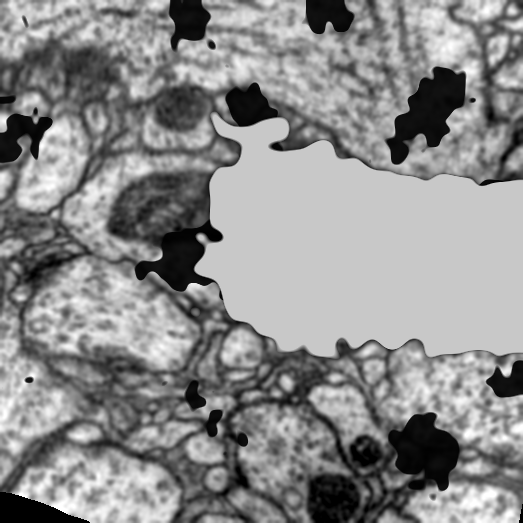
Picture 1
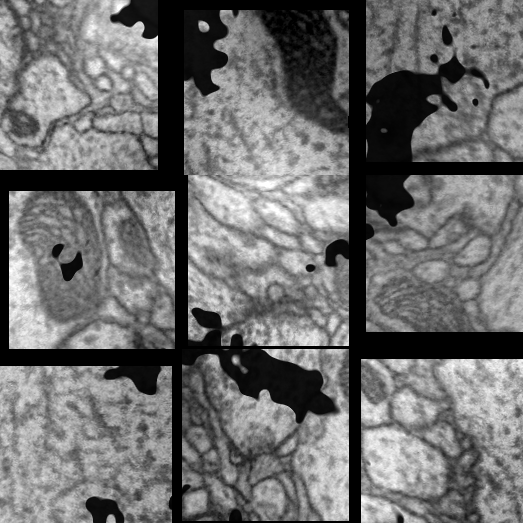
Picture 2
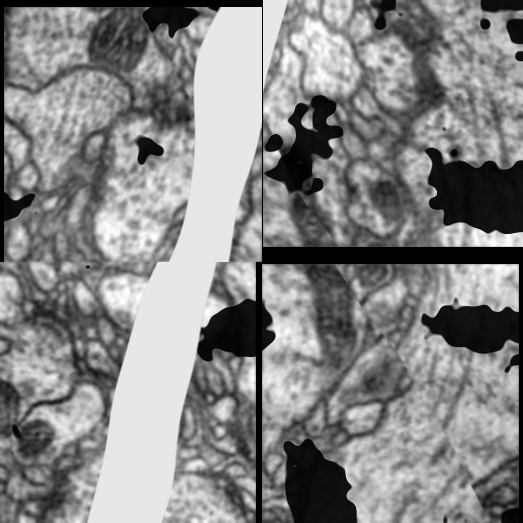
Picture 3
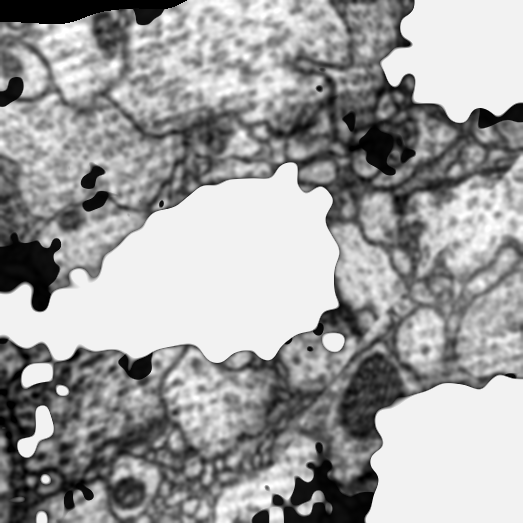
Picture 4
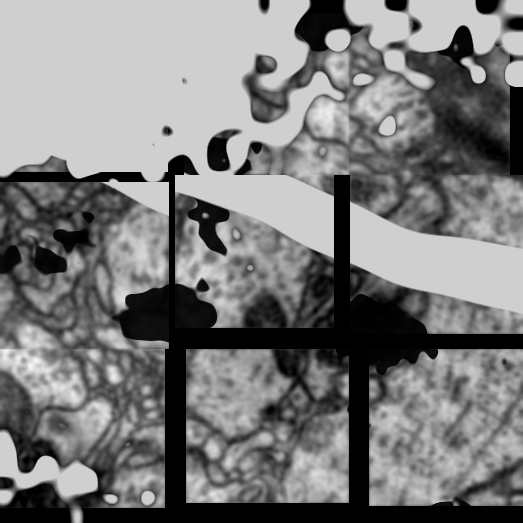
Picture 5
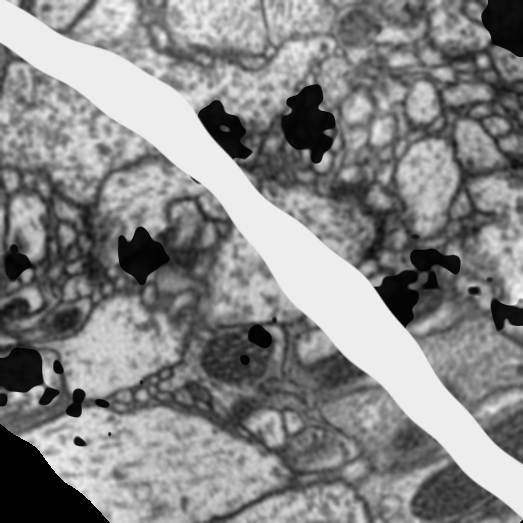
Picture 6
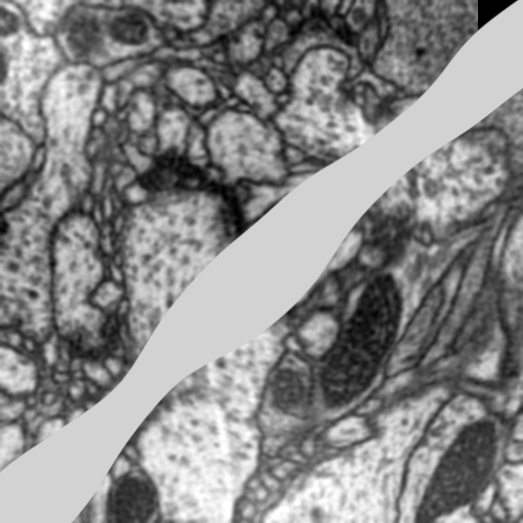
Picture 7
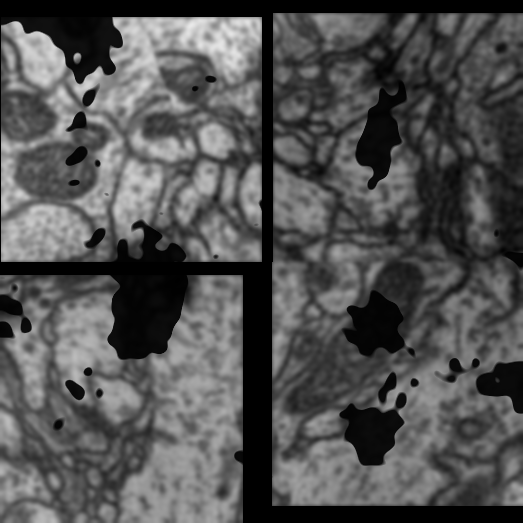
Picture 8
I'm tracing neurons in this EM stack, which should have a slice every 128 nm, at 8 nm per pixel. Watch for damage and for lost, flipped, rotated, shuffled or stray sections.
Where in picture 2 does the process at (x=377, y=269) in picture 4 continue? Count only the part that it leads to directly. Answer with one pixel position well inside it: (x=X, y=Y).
(x=399, y=461)

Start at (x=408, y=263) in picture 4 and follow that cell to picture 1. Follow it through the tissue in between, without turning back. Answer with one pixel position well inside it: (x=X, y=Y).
(x=96, y=117)

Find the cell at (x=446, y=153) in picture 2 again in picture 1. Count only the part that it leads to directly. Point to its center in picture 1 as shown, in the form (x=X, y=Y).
(x=497, y=48)

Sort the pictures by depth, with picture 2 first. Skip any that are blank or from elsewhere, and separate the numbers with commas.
2, 1, 3, 5, 8, 7, 6, 4

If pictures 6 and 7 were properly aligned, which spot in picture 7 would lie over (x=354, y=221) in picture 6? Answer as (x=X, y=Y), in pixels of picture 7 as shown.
(x=196, y=226)

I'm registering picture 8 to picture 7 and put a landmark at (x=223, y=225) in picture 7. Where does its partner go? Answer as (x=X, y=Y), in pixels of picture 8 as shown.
(x=297, y=267)

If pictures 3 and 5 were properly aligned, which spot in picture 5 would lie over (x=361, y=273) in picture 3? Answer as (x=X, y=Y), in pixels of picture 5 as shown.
(x=317, y=278)

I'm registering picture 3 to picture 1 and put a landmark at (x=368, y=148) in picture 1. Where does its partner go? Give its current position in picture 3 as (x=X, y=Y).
(x=386, y=421)

